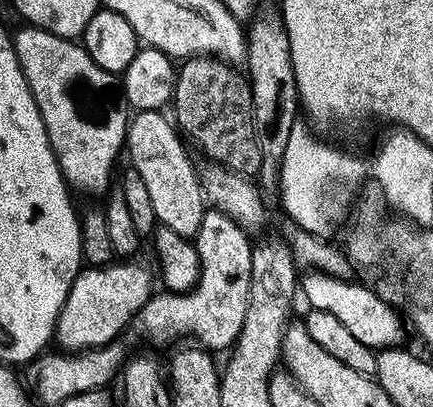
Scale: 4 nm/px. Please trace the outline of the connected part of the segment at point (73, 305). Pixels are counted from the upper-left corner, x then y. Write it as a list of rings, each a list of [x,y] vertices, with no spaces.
[[[116,260],[111,265],[81,269],[56,321],[54,342],[61,351],[99,350],[120,338],[124,325],[139,315],[154,294],[151,272],[136,261],[140,260]]]

